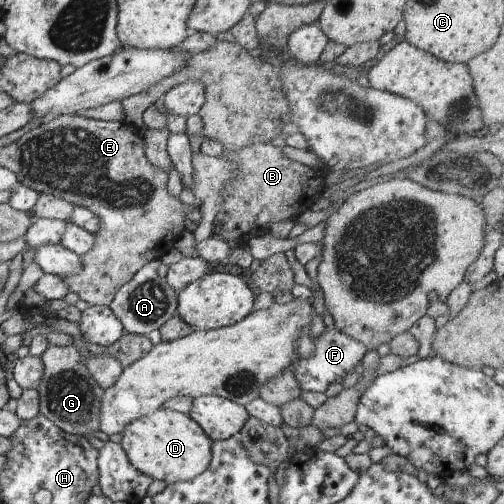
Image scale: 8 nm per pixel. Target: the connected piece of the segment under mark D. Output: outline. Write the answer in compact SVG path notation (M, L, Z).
M166 406L152 415L130 422L122 433L119 444L133 468L153 480L178 483L197 478L211 462L212 440L189 415Z

